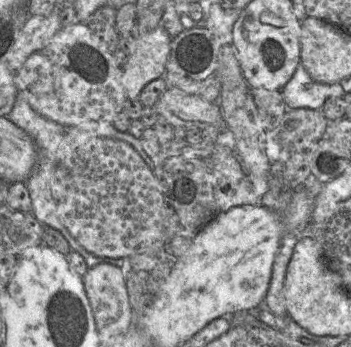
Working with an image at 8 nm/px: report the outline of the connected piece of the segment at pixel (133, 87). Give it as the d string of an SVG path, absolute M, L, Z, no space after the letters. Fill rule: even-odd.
M161 25L135 37L122 74L125 98L137 99L150 81L164 77L171 40Z

